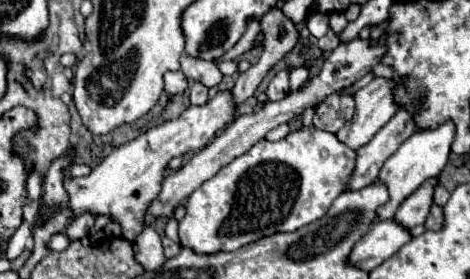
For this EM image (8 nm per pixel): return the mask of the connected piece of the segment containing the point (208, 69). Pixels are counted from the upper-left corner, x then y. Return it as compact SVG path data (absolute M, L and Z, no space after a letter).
M182 56L180 58L180 70L186 74L186 78L202 82L204 86L218 86L222 80L222 74L218 70L218 66L214 62L206 62L200 58L192 58L192 56Z

